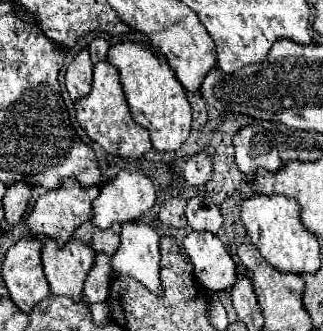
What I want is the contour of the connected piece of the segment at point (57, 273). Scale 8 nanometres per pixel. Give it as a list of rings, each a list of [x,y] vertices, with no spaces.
[[[47,237],[41,249],[41,259],[51,293],[81,301],[83,283],[93,267],[95,251],[77,239],[71,239],[59,247],[55,239]]]

